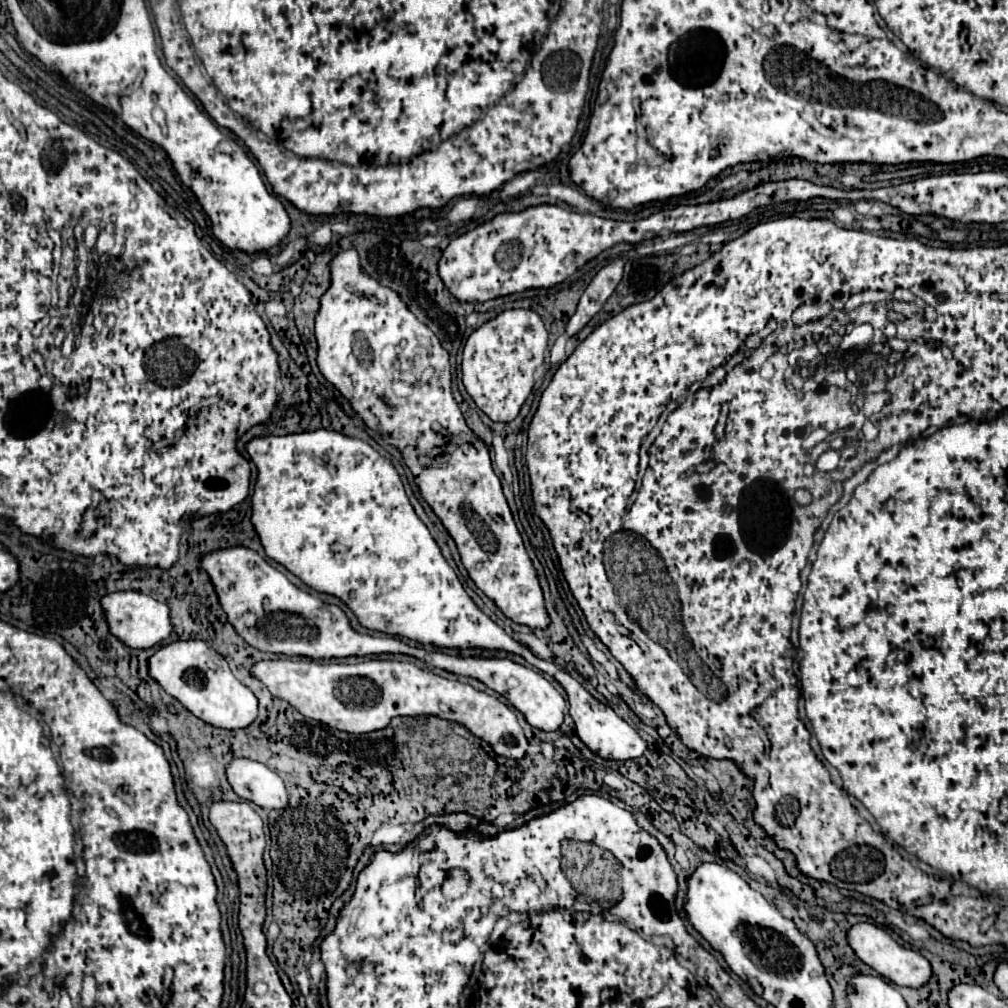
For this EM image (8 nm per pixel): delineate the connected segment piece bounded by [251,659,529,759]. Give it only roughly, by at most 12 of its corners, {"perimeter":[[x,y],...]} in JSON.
{"perimeter":[[409,661],[255,663],[271,695],[359,735],[397,715],[465,725],[501,757],[515,713]]}

